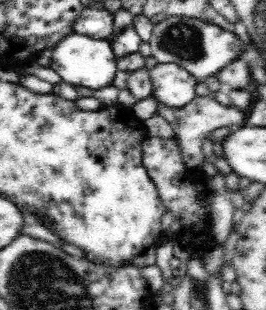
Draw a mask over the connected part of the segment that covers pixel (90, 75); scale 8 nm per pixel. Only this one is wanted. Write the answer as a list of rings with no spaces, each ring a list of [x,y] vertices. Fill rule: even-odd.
[[[70,34],[52,48],[50,68],[54,68],[64,78],[64,82],[70,86],[84,86],[90,90],[100,90],[108,84],[114,84],[114,74],[118,70],[116,62],[118,60],[116,60],[116,56],[112,52],[112,44],[108,40],[82,36],[82,34]]]

